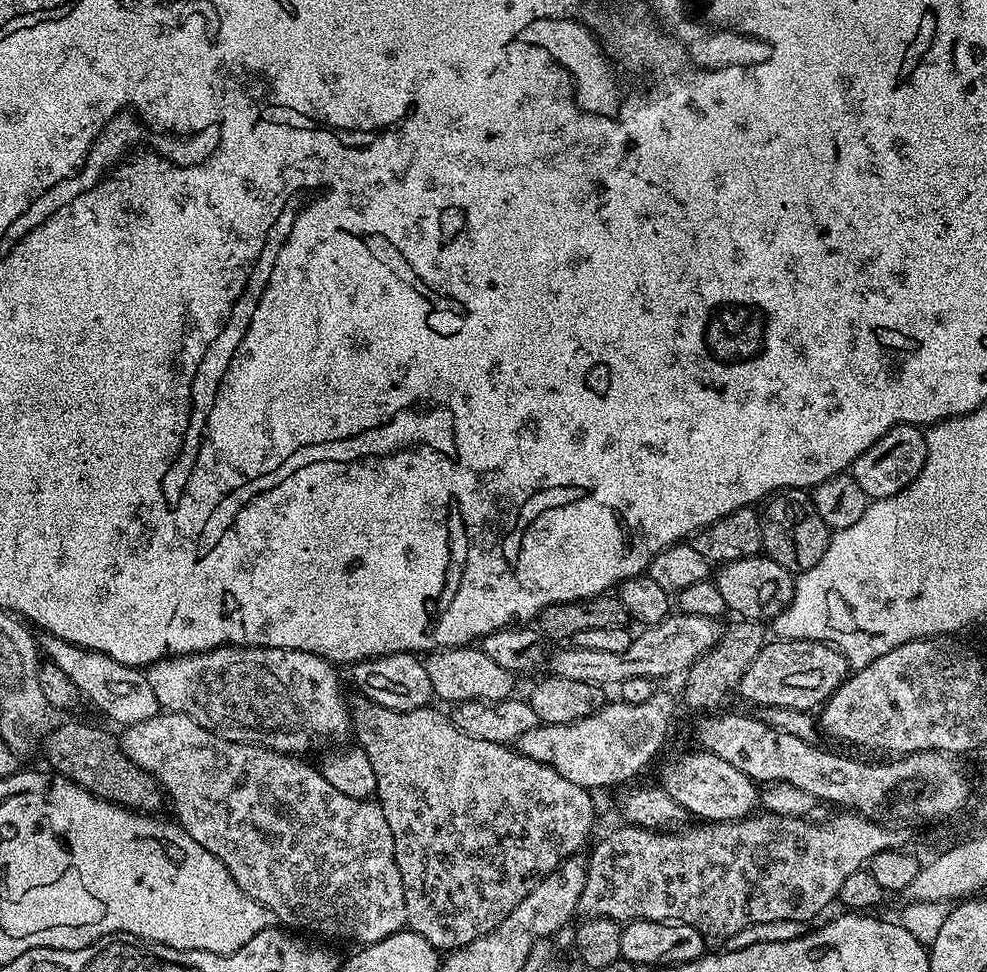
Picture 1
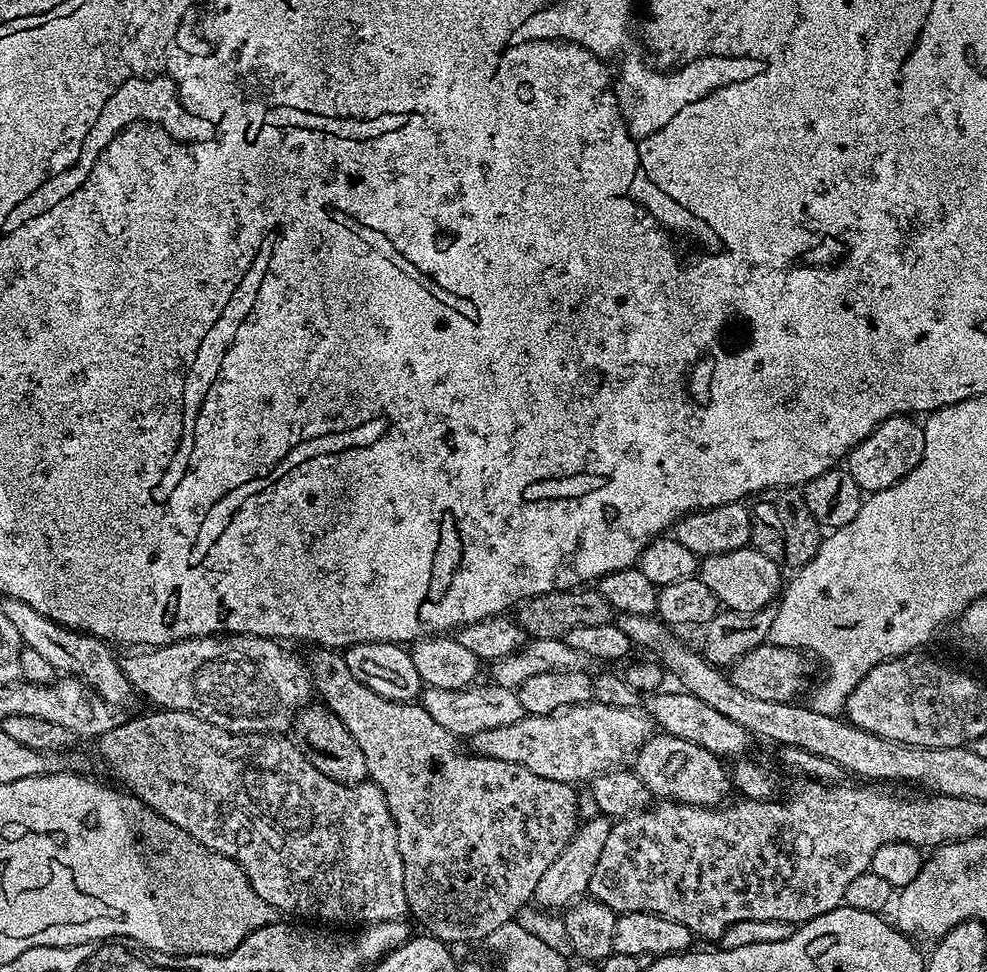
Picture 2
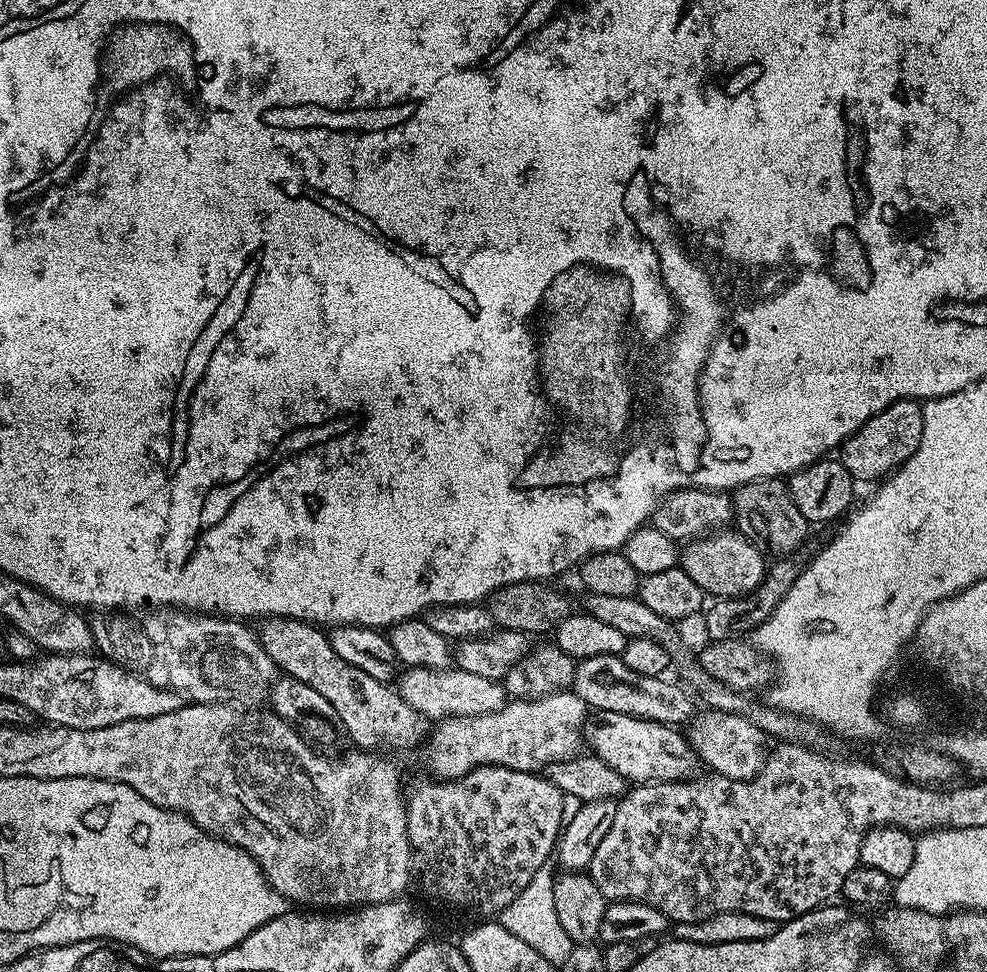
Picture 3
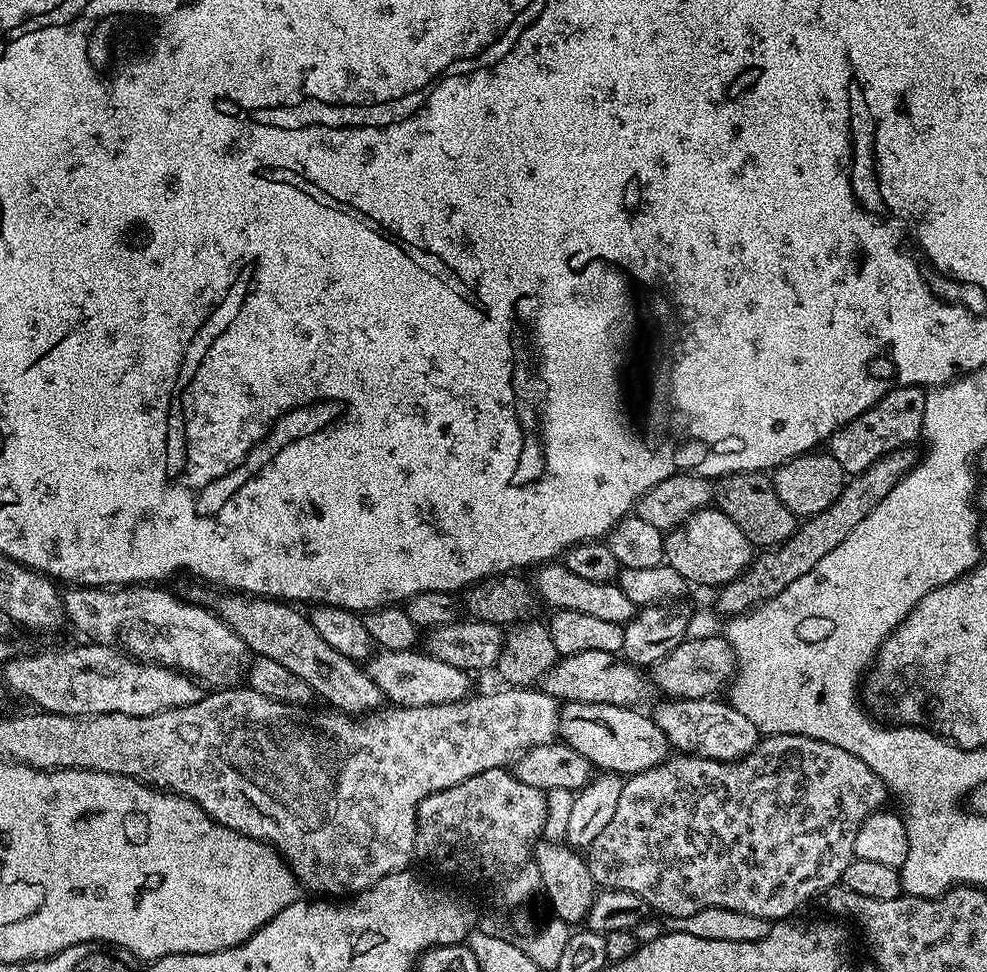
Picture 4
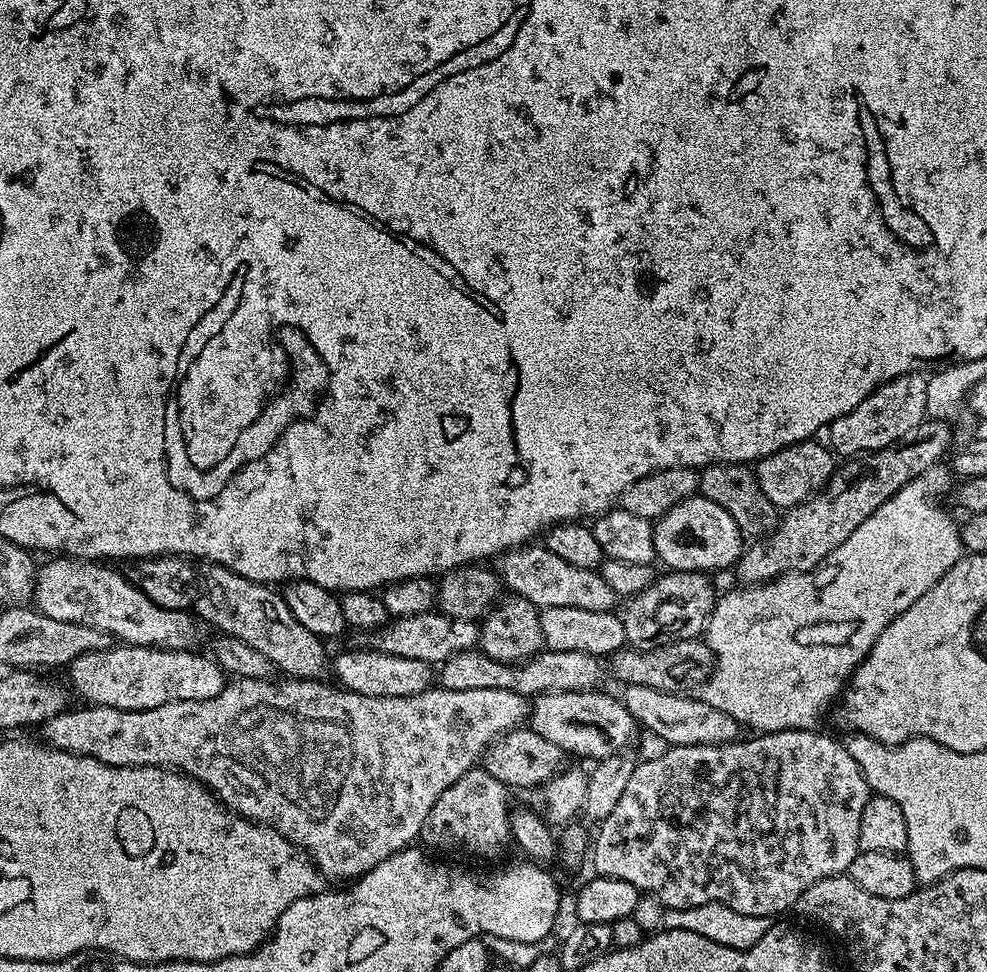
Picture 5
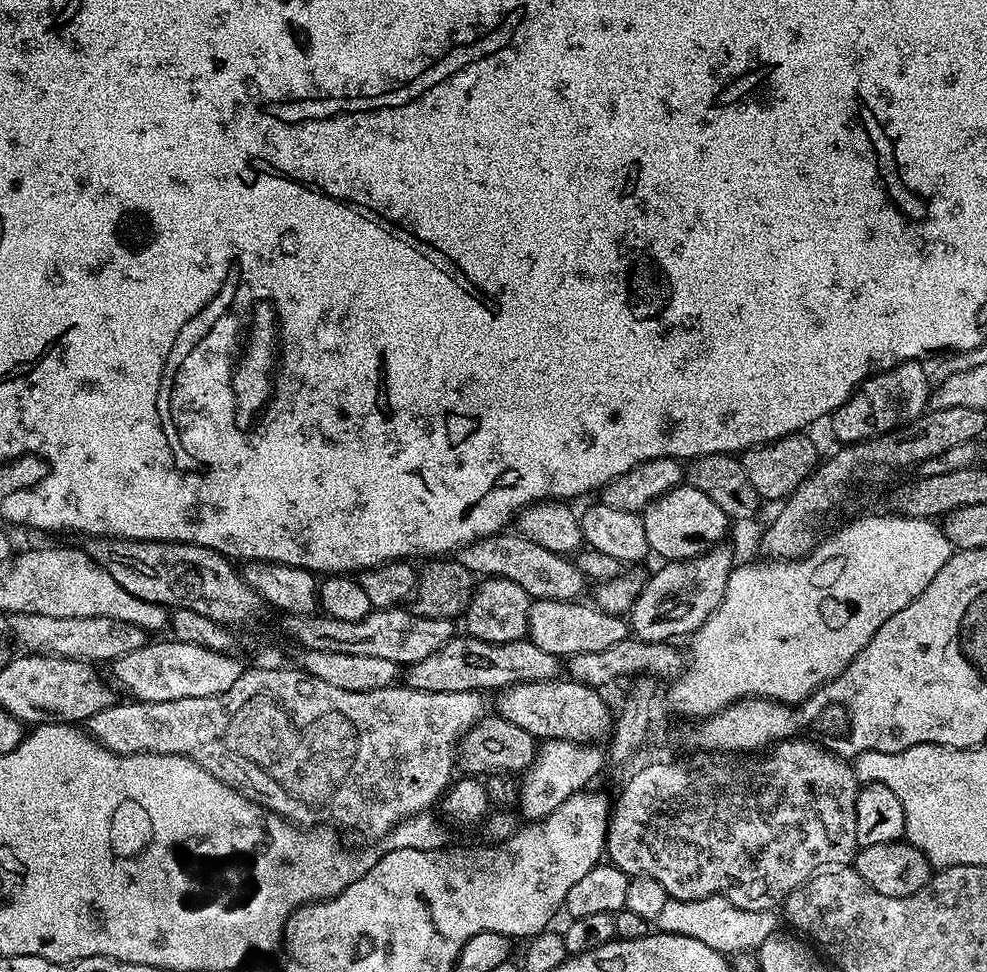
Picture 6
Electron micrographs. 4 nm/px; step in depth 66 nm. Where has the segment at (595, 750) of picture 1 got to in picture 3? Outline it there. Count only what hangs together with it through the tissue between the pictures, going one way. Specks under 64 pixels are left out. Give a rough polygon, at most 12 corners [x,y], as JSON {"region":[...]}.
{"region":[[571,690],[448,716],[433,777],[487,764],[539,773],[582,752],[590,709]]}

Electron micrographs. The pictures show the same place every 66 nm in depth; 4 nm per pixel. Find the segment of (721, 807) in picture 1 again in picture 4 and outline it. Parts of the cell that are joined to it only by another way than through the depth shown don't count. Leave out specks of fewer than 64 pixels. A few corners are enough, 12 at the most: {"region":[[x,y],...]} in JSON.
{"region":[[613,704],[560,708],[558,736],[627,778],[669,759],[653,717]]}

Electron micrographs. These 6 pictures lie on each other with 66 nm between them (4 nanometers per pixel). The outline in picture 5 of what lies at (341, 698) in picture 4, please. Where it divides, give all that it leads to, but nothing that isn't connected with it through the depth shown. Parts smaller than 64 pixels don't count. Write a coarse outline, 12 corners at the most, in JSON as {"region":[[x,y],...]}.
{"region":[[136,558],[158,606],[242,638],[285,677],[329,671],[275,587],[211,560]]}

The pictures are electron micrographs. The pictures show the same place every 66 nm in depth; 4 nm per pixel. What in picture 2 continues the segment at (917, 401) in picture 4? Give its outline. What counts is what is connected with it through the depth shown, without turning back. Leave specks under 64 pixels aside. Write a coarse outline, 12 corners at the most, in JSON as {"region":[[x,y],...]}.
{"region":[[886,418],[847,454],[861,493],[894,486],[926,446],[919,419]]}

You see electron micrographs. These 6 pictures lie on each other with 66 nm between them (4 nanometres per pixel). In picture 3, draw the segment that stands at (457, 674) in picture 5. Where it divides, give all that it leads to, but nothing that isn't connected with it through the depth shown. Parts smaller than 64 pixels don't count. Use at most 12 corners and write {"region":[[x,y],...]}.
{"region":[[620,656],[579,661],[570,688],[597,713],[687,725],[693,697]]}

